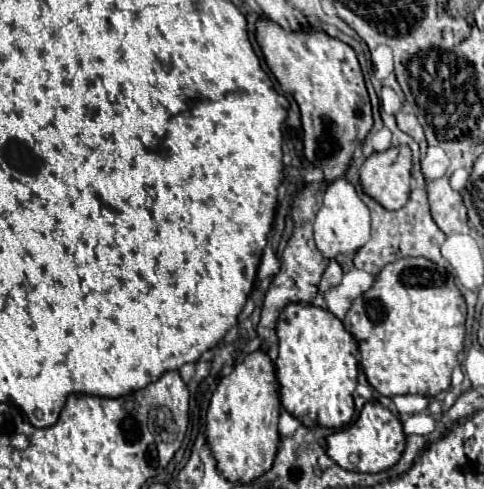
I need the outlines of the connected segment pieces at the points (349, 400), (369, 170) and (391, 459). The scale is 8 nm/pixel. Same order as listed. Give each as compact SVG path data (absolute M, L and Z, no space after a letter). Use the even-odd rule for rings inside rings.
M289 303L281 311L281 317L277 323L277 337L279 337L277 383L279 383L279 397L281 397L283 409L295 415L307 427L315 423L323 427L331 427L331 429L345 427L355 413L353 391L355 391L357 373L359 373L359 359L357 359L359 351L357 351L357 341L343 327L343 321L323 307L315 307L309 303Z
M389 147L387 151L373 153L361 165L363 191L389 211L401 209L407 203L409 185L411 185L409 147Z
M367 401L355 423L327 437L325 453L343 469L359 473L379 473L393 467L405 449L405 433L401 421L375 401Z

